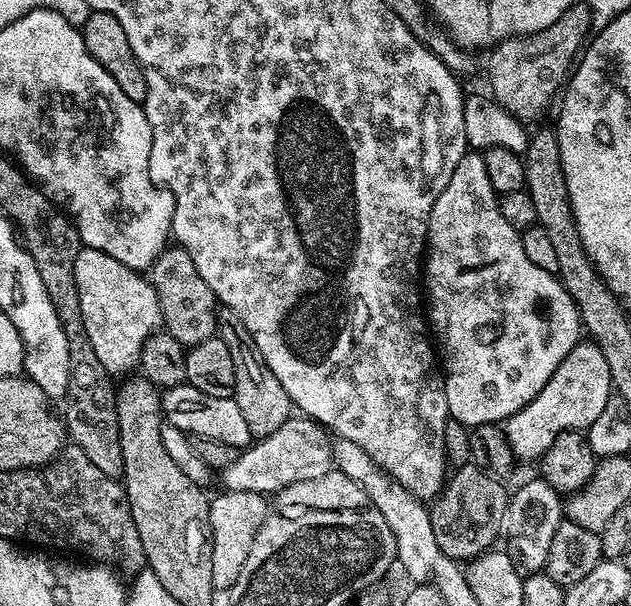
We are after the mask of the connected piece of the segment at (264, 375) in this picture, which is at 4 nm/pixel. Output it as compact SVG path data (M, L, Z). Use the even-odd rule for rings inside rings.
M222 310L216 316L216 336L222 339L228 350L234 354L235 382L232 387L232 398L236 406L240 406L240 414L244 414L244 422L248 422L251 437L261 438L272 434L272 430L280 430L280 426L284 426L284 422L291 419L292 405L276 374L268 370L262 357L255 352L248 330L244 330L236 314Z

